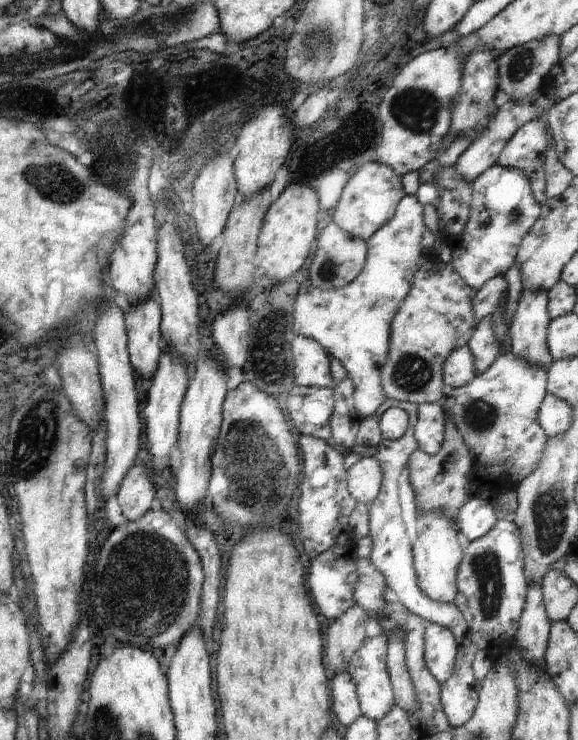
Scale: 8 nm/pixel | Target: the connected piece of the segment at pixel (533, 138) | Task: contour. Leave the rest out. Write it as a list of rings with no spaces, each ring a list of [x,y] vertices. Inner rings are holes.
[[[538,117],[523,124],[510,137],[496,161],[501,166],[521,170],[531,180],[532,194],[539,205],[546,202],[544,163],[552,142],[548,122],[544,117]]]

